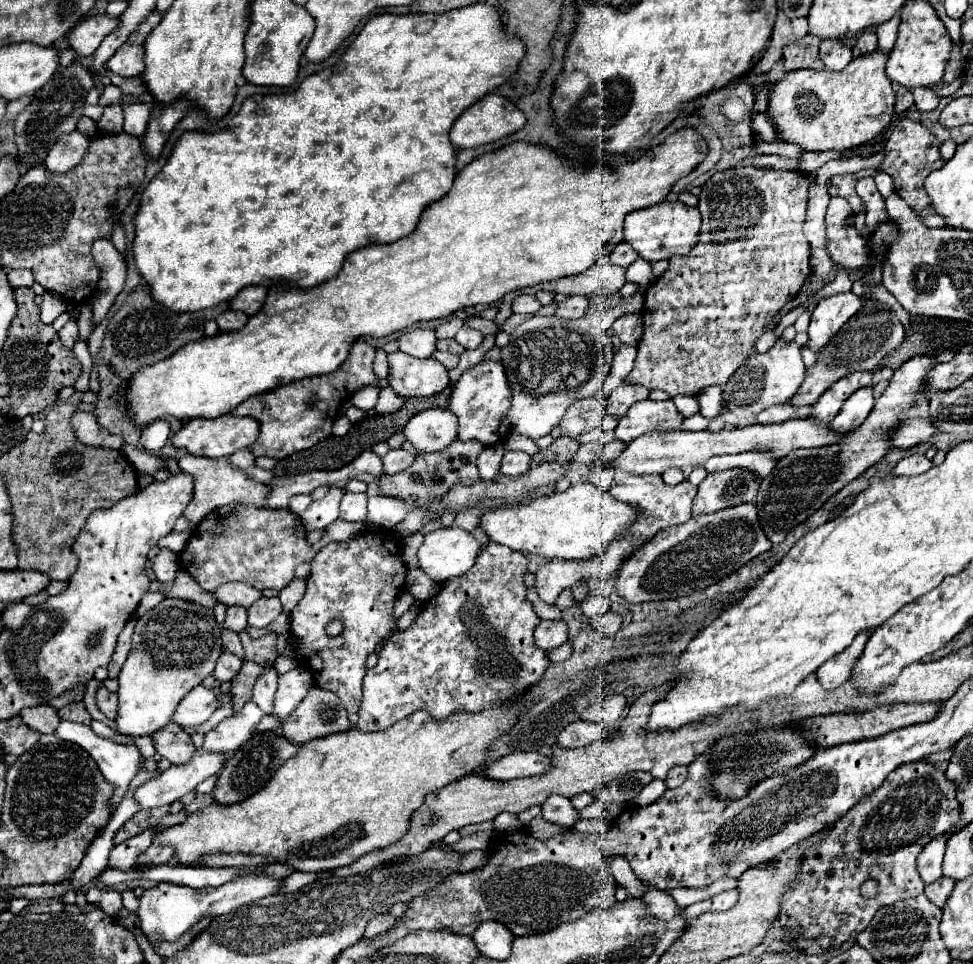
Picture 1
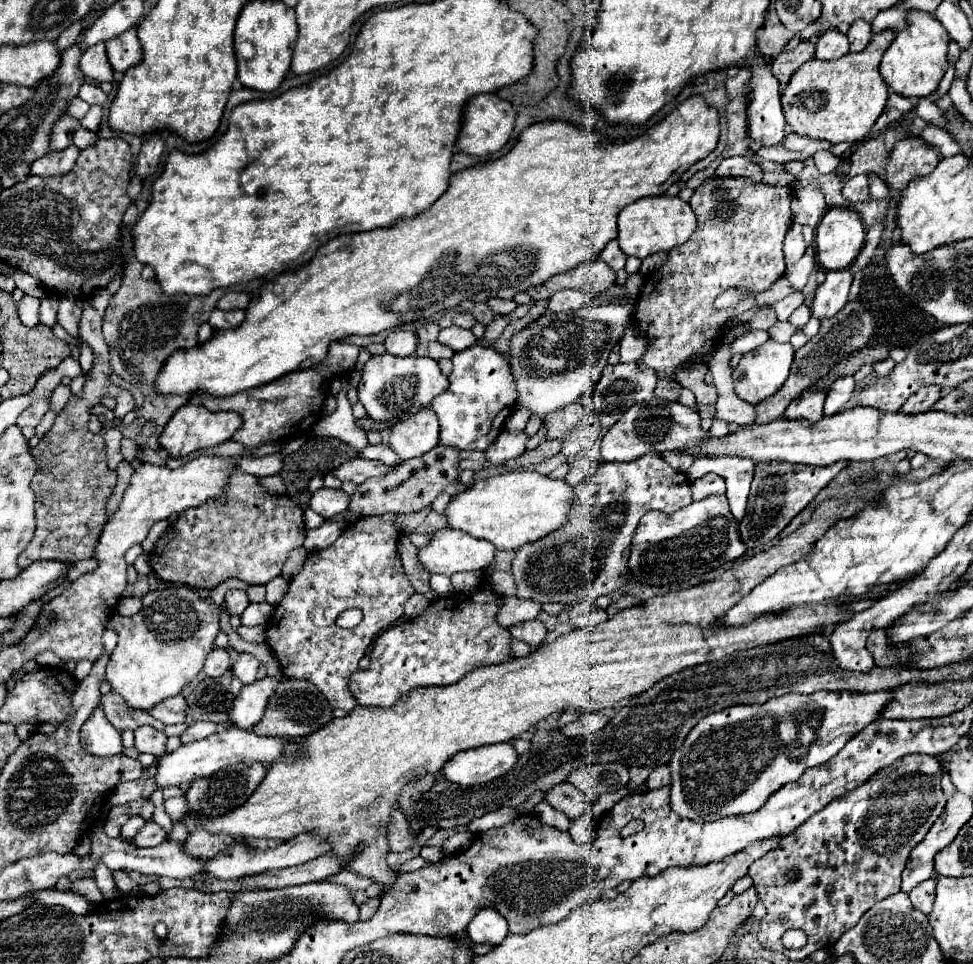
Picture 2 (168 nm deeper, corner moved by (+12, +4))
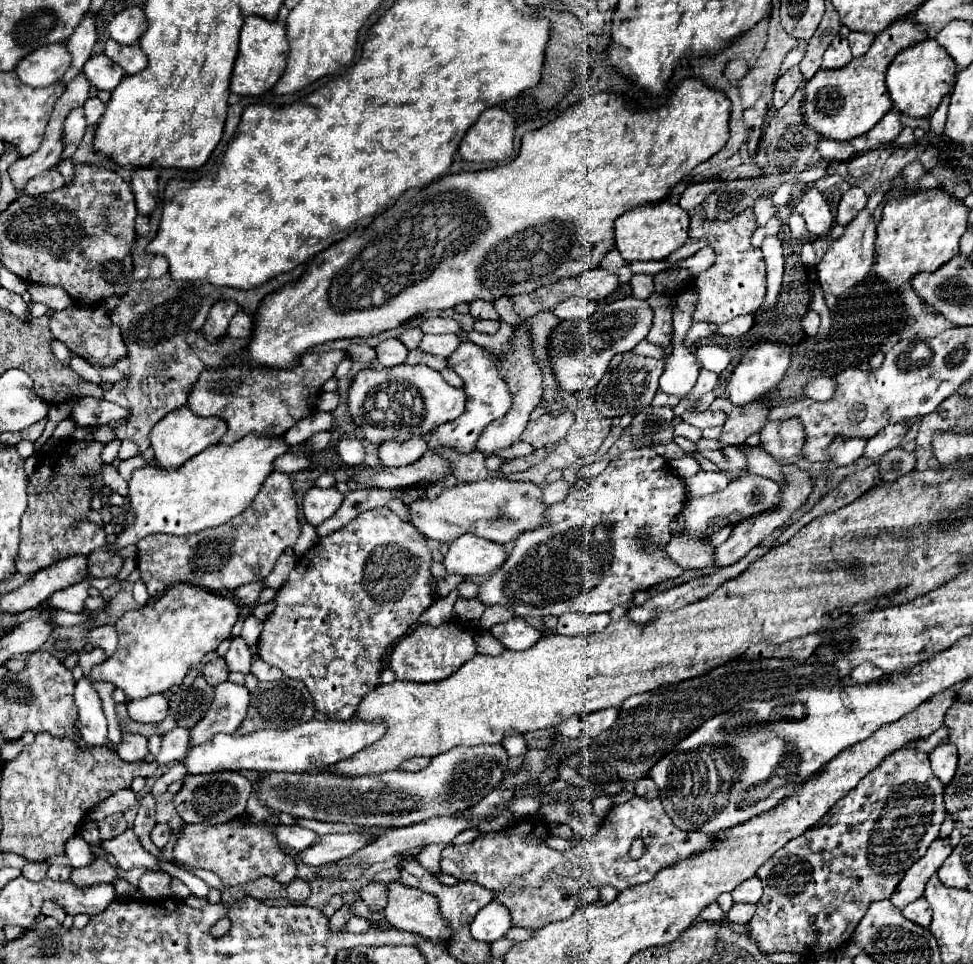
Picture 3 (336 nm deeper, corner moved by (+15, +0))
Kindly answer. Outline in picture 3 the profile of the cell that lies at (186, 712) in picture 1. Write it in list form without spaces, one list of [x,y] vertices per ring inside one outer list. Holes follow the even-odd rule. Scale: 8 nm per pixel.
[[[153,695],[141,701],[129,701],[127,713],[137,723],[159,723],[167,717],[167,699],[163,695]]]

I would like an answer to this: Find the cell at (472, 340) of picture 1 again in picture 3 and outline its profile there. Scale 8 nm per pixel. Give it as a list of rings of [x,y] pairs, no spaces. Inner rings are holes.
[[[423,335],[419,349],[429,353],[429,355],[449,357],[457,349],[459,343],[461,341],[457,335]]]

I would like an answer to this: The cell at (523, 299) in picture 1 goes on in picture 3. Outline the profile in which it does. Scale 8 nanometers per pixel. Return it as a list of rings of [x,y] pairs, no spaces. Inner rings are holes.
[[[473,301],[469,313],[471,313],[475,319],[499,319],[493,303],[489,303],[489,301]]]

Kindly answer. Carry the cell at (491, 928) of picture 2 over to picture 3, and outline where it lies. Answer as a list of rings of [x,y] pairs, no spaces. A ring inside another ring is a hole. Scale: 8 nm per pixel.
[[[491,901],[485,905],[473,919],[471,923],[471,935],[477,941],[493,943],[507,935],[511,929],[511,915],[505,905],[499,905],[499,901]]]

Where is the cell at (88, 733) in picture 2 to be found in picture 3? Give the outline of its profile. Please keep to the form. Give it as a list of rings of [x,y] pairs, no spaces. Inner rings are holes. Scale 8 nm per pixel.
[[[83,677],[75,685],[75,705],[79,713],[79,729],[85,743],[91,747],[107,745],[107,719],[101,707],[97,691],[91,687],[91,679]]]

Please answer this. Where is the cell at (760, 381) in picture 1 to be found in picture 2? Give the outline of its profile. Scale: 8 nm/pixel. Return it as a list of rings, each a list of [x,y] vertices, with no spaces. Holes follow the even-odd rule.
[[[768,339],[762,347],[742,355],[740,363],[734,367],[732,371],[732,379],[734,379],[734,391],[742,401],[748,403],[760,403],[764,399],[768,399],[772,393],[776,393],[780,389],[780,385],[784,385],[784,381],[788,379],[790,373],[790,363],[792,363],[792,355],[794,348],[790,343],[780,343],[774,339]]]

